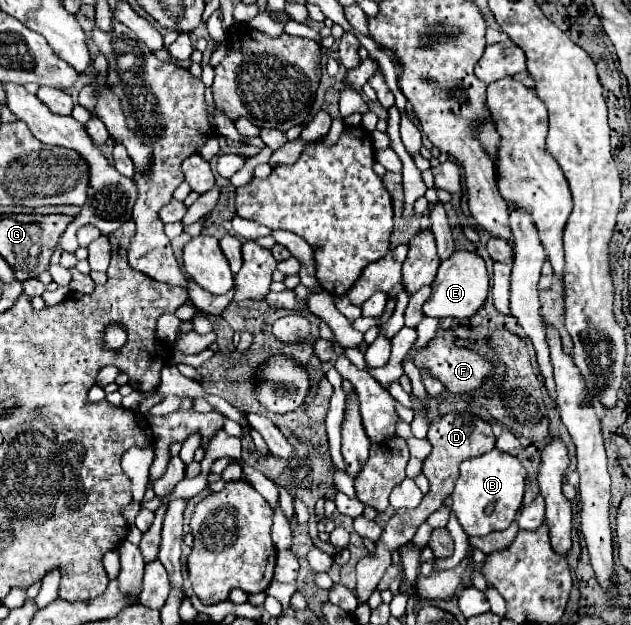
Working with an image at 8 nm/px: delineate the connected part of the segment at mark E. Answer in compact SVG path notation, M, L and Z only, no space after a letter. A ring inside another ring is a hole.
M467 250L455 252L451 258L441 262L431 288L433 288L433 294L423 304L425 316L433 316L433 318L447 318L447 316L469 318L469 316L473 316L483 306L487 292L489 292L489 274L485 268L485 260L475 252L467 252Z

